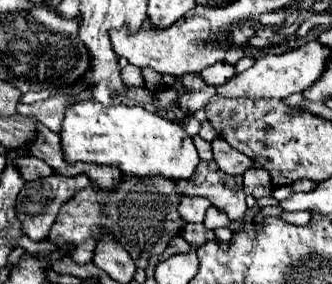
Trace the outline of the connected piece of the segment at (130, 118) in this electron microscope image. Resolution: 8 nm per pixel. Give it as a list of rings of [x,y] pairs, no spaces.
[[[81,101],[67,111],[63,121],[63,153],[71,163],[87,161],[117,167],[125,175],[163,175],[169,179],[191,179],[201,161],[193,139],[179,123],[167,121],[139,105],[105,107],[97,101]]]

